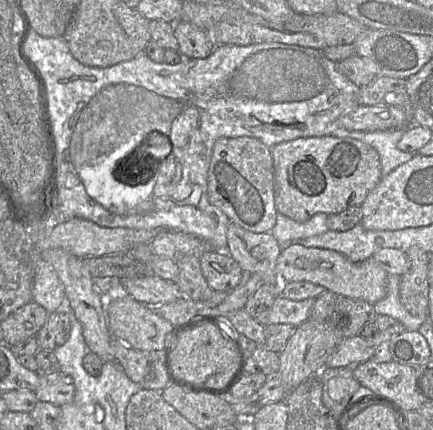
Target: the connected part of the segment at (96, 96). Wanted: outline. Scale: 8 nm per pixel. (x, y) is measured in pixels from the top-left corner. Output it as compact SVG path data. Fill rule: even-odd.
M32 29L25 42L24 51L40 71L47 86L48 111L57 153L57 170L52 196L52 198L55 199L54 211L48 218L51 226L57 222L63 222L70 218L81 218L107 228L128 227L136 229L176 231L191 234L202 239L213 250L226 251L227 229L231 222L219 208L209 201L208 197L208 171L214 143L217 139L222 137L254 137L272 148L281 142L303 137L319 137L327 135L348 137L359 140L376 149L381 162L381 179L382 177L387 176L398 166L409 161L413 156L413 154L401 151L397 147L399 140L403 136L404 129L394 129L389 131L349 131L346 129L336 128L336 119L339 116L360 105L360 87L353 84L343 76L337 70L336 62L326 58L322 50L279 42L263 42L247 46L223 45L215 47L210 55L205 58L183 58L183 60L178 64L154 62L143 51L131 60L124 61L107 68L97 68L85 66L76 60L71 54L63 37L43 37ZM161 154L167 158L167 163L159 163L162 156L158 155ZM145 163L148 163L148 176L146 177L138 171L138 168ZM149 165L154 169L158 169L156 165L165 166L160 170L154 170L153 173L155 176L149 180Z

